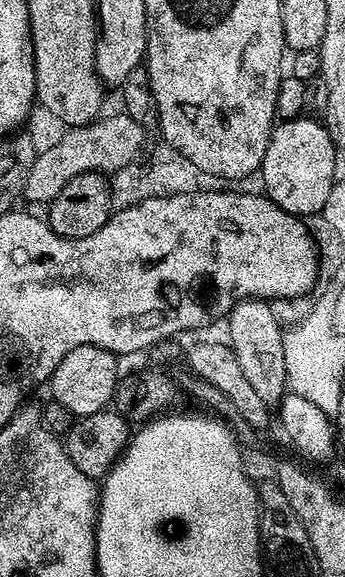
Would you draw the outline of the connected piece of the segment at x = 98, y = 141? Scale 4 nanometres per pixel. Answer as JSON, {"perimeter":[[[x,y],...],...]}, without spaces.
{"perimeter":[[[127,113],[97,117],[90,123],[65,130],[65,135],[53,147],[48,147],[37,154],[34,165],[30,165],[30,173],[24,182],[25,200],[47,205],[58,192],[70,181],[70,177],[78,177],[78,173],[115,173],[130,168],[137,162],[140,150],[144,147],[145,124]]]}

